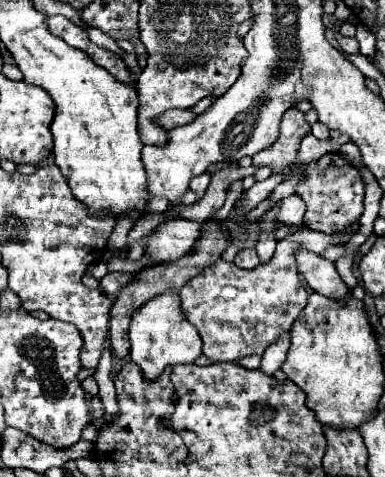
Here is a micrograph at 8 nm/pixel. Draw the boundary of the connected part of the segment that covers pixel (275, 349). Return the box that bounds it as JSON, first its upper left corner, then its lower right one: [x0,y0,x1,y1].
[259,332,291,376]

